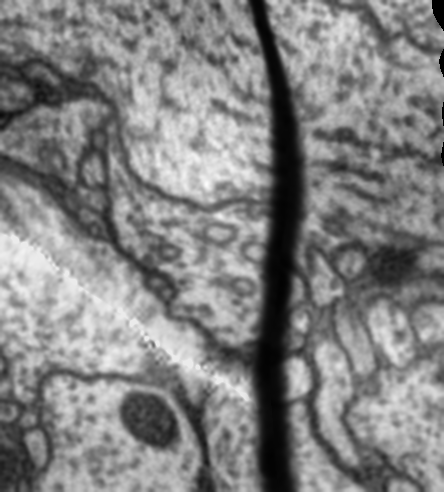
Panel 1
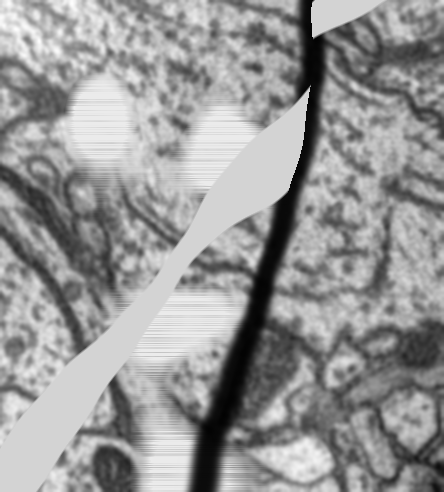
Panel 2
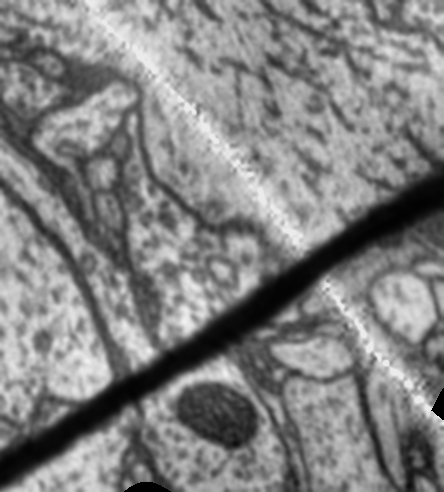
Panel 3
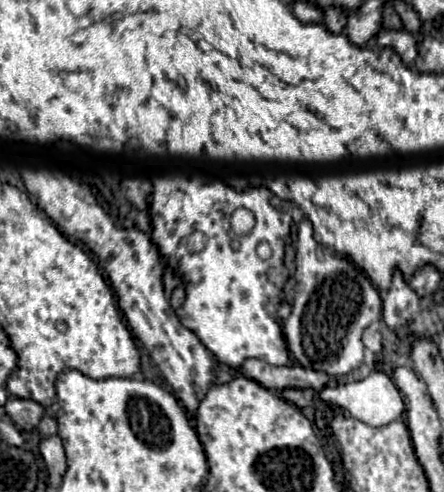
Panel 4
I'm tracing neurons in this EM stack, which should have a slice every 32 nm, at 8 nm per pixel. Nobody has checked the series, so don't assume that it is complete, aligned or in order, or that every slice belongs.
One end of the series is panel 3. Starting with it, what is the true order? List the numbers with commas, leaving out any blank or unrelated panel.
3, 2, 4, 1

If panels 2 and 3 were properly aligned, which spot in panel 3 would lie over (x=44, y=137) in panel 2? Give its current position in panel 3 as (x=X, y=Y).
(x=73, y=121)

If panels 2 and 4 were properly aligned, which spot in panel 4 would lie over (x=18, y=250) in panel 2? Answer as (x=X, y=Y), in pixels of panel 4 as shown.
(x=62, y=232)

